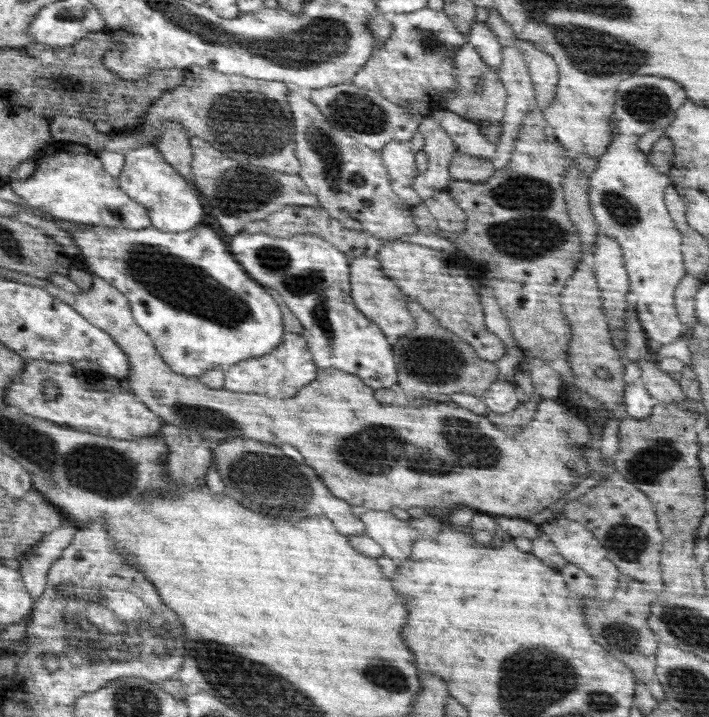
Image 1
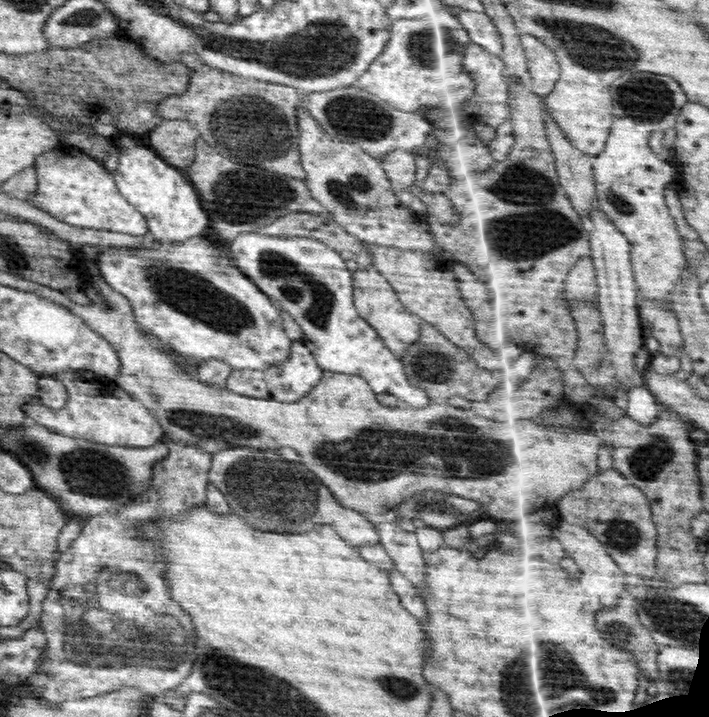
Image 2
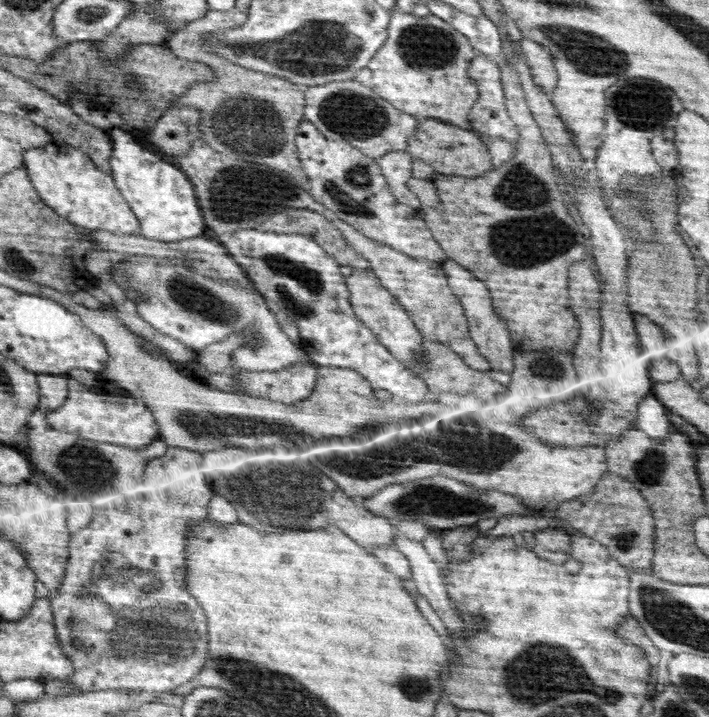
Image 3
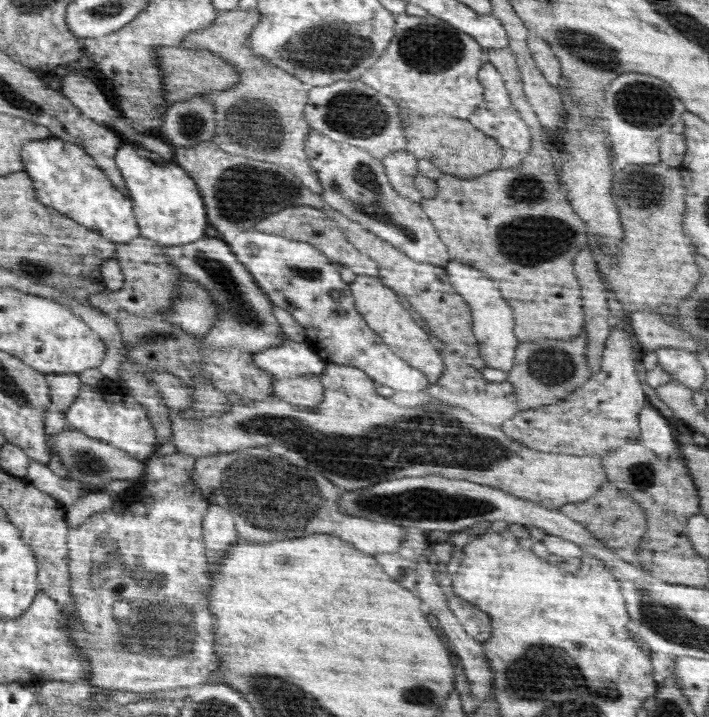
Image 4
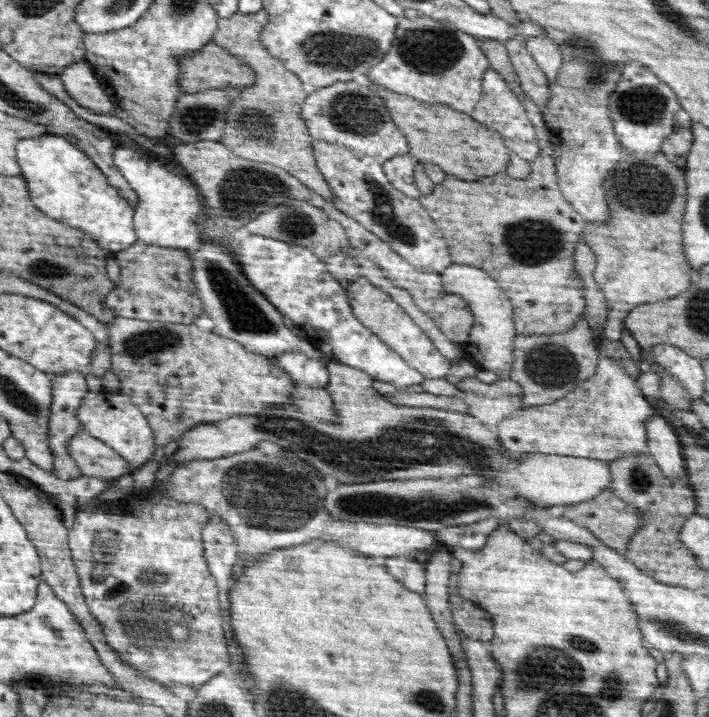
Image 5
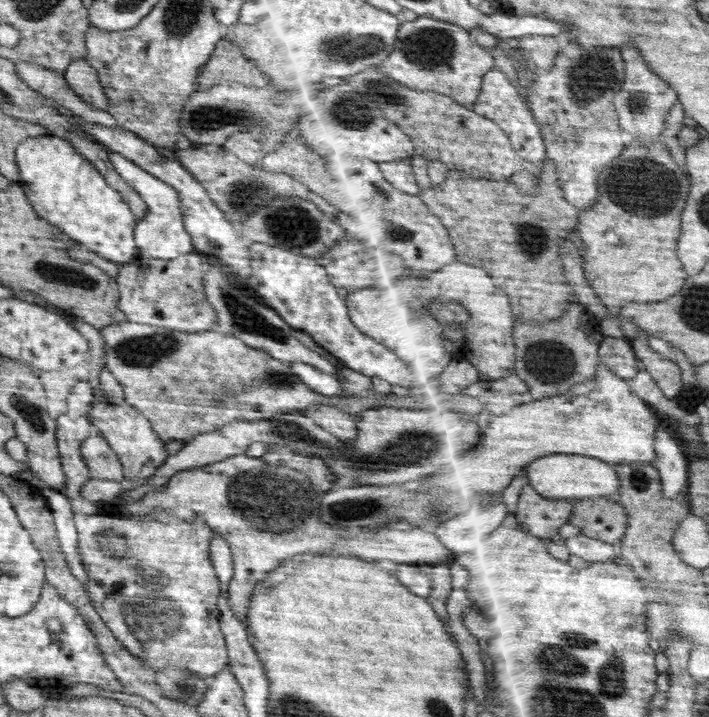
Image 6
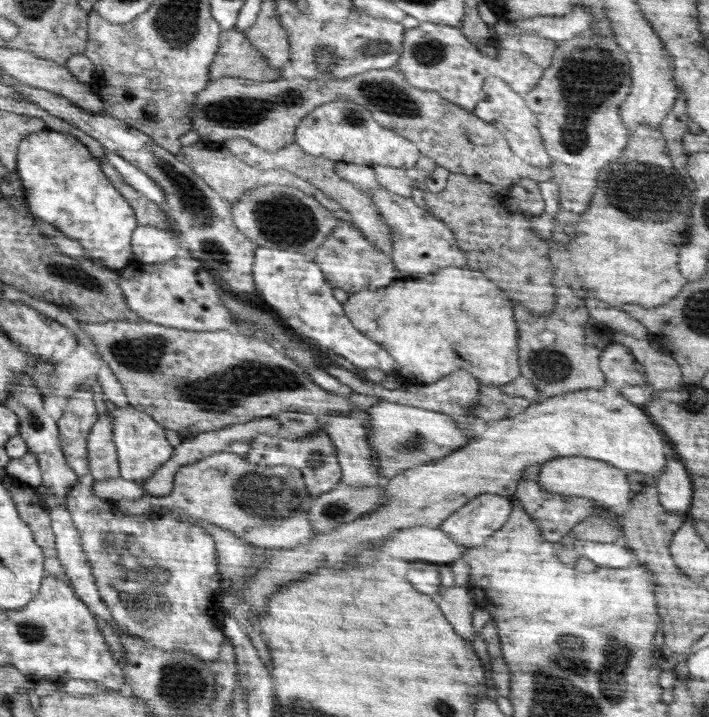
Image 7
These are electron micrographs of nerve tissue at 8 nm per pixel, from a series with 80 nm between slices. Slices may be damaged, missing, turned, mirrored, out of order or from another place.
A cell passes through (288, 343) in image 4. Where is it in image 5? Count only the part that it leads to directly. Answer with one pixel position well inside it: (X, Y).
(302, 369)

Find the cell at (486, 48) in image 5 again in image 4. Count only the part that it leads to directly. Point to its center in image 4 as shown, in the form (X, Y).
(515, 225)

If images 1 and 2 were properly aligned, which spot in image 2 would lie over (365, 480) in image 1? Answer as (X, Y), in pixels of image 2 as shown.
(366, 484)

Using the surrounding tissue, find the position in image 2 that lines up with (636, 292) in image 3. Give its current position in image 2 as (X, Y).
(639, 287)

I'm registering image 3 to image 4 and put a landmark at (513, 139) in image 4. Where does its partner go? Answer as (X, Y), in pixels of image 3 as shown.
(509, 140)

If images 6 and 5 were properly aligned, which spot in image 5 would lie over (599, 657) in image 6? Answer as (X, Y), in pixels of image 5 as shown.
(600, 660)

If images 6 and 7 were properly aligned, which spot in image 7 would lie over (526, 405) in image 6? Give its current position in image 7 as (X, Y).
(527, 408)

